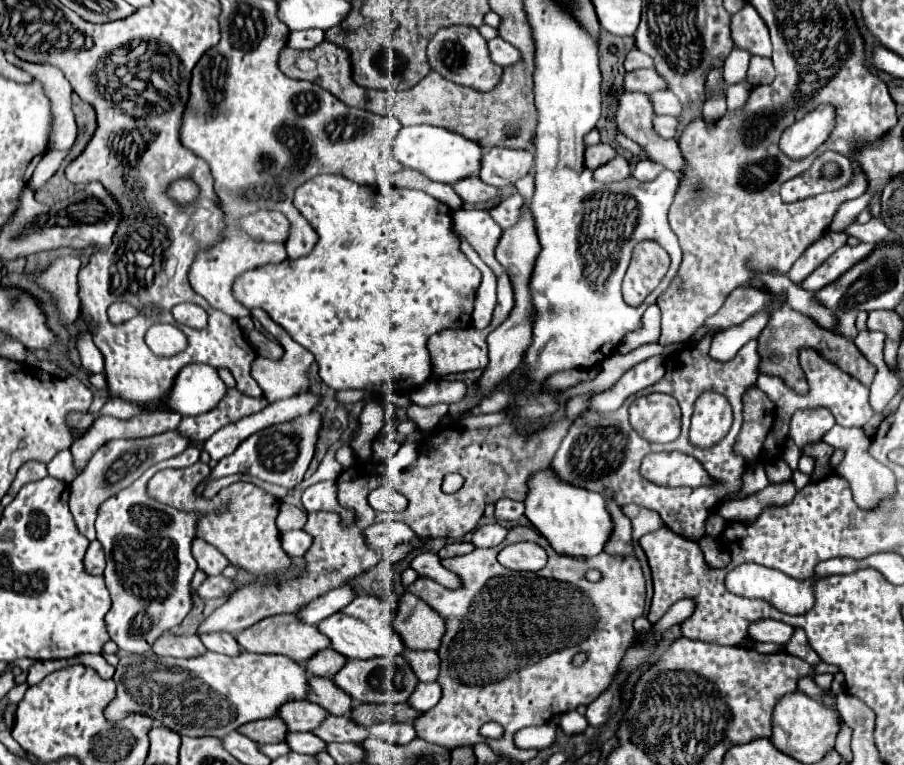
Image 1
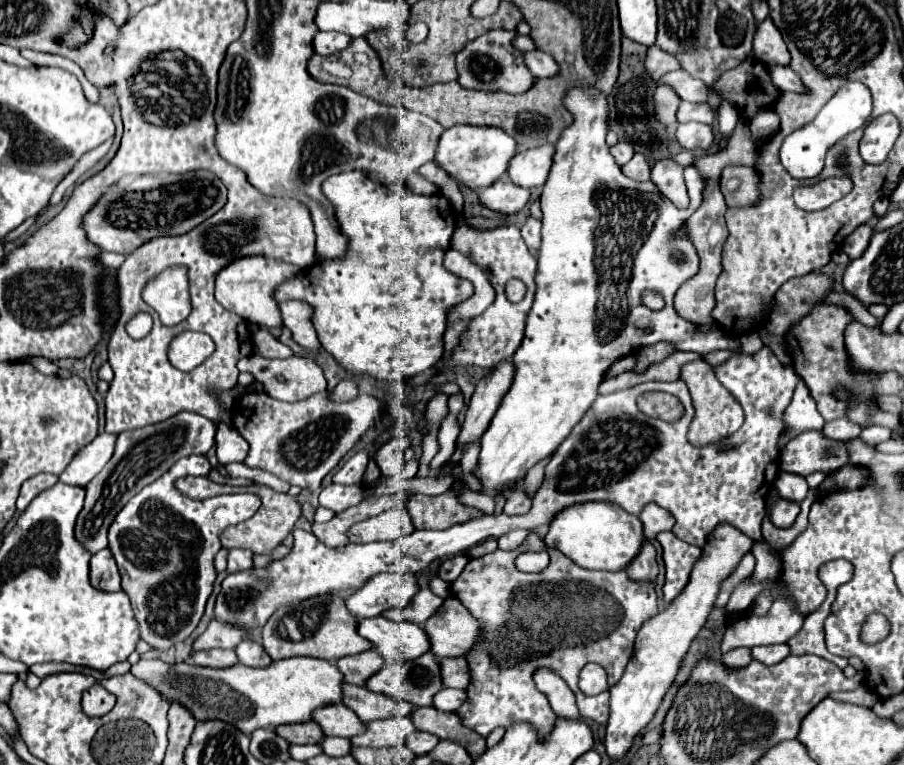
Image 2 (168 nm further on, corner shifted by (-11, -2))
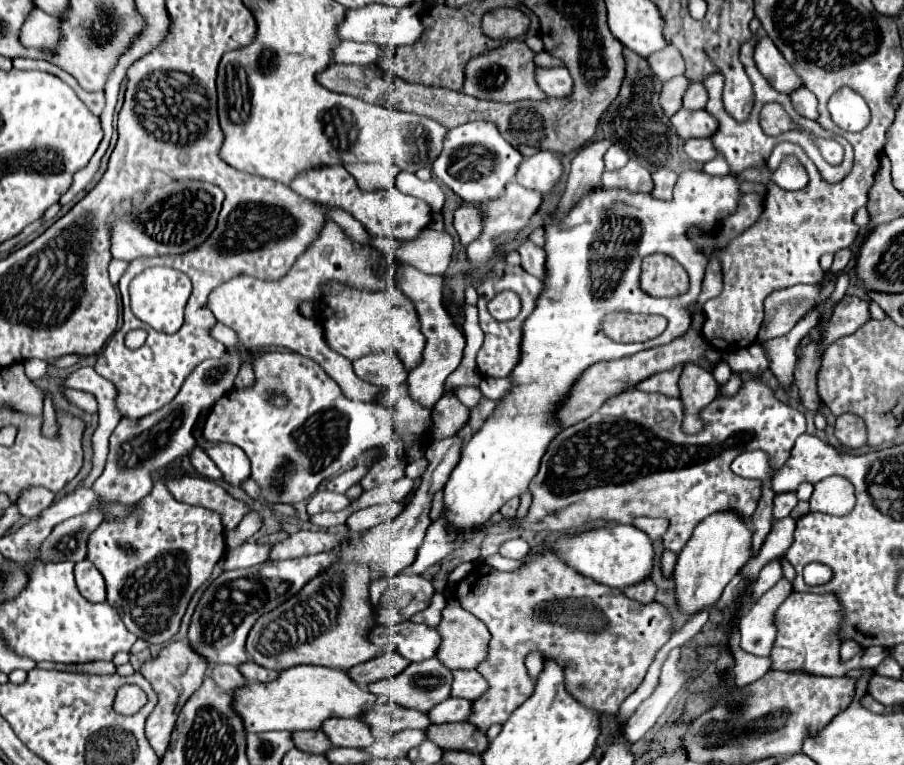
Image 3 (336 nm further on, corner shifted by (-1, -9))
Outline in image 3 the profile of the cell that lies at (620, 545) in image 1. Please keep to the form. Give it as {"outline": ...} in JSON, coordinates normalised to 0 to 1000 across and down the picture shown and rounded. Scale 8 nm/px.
{"outline":[[[716,757],[716,759],[707,762],[707,765],[700,765],[700,767],[689,770],[689,775],[691,775],[696,783],[713,791],[713,788],[720,788],[720,786],[722,786],[722,780],[725,780],[725,765],[722,765],[722,759]]]}

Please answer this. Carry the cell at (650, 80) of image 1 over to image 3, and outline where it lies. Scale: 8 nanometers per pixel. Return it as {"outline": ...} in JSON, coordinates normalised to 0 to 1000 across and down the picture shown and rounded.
{"outline":[[[764,108],[764,114],[760,116],[758,127],[756,127],[756,140],[758,142],[780,142],[782,137],[782,116],[778,114],[778,108]]]}

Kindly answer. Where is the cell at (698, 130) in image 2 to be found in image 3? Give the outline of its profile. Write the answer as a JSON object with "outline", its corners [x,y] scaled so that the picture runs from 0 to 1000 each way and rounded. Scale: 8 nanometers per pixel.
{"outline":[[[760,182],[756,195],[767,210],[773,210],[773,213],[782,213],[793,203],[793,195],[789,192],[787,182]]]}

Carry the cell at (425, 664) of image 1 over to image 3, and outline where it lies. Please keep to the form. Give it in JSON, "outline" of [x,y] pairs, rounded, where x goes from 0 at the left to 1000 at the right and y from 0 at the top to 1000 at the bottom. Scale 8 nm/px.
{"outline":[[[501,877],[501,911],[512,911],[519,916],[530,914],[534,906],[539,906],[541,893],[530,877]]]}

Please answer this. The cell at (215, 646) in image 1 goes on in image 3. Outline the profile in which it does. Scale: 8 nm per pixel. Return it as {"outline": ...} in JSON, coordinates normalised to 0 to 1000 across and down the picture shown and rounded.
{"outline":[[[269,867],[269,869],[264,869],[264,877],[269,880],[269,885],[271,885],[275,893],[282,893],[282,890],[295,893],[295,890],[302,890],[302,888],[309,885],[306,877],[298,877],[298,875],[293,875],[293,872],[282,869],[282,867]]]}

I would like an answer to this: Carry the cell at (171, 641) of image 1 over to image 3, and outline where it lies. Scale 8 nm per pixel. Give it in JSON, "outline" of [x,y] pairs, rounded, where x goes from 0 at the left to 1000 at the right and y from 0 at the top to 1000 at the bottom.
{"outline":[[[238,869],[233,875],[233,885],[238,888],[238,893],[249,901],[251,906],[258,906],[260,901],[267,901],[273,895],[273,888],[264,880],[262,872],[258,869]]]}

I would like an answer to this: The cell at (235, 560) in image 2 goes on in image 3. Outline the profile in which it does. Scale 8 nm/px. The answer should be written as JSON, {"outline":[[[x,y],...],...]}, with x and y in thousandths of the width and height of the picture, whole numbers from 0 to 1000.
{"outline":[[[273,707],[262,718],[253,718],[249,728],[242,733],[244,744],[271,744],[280,739],[289,739],[298,731],[300,712],[287,712],[282,707]]]}

